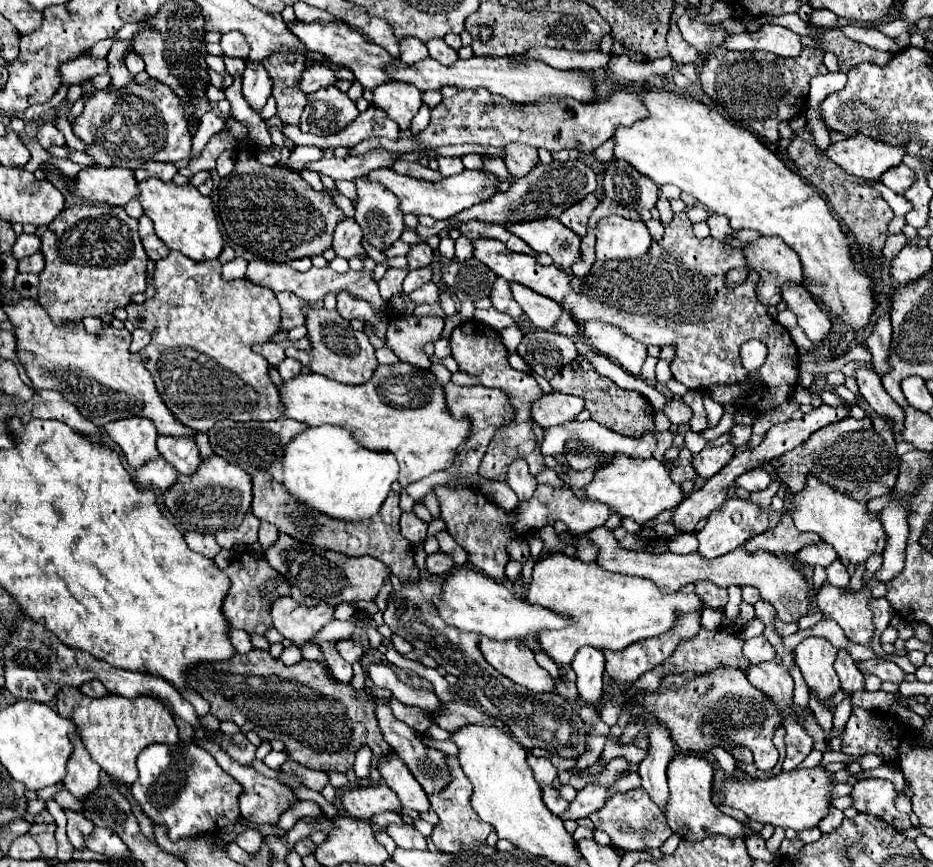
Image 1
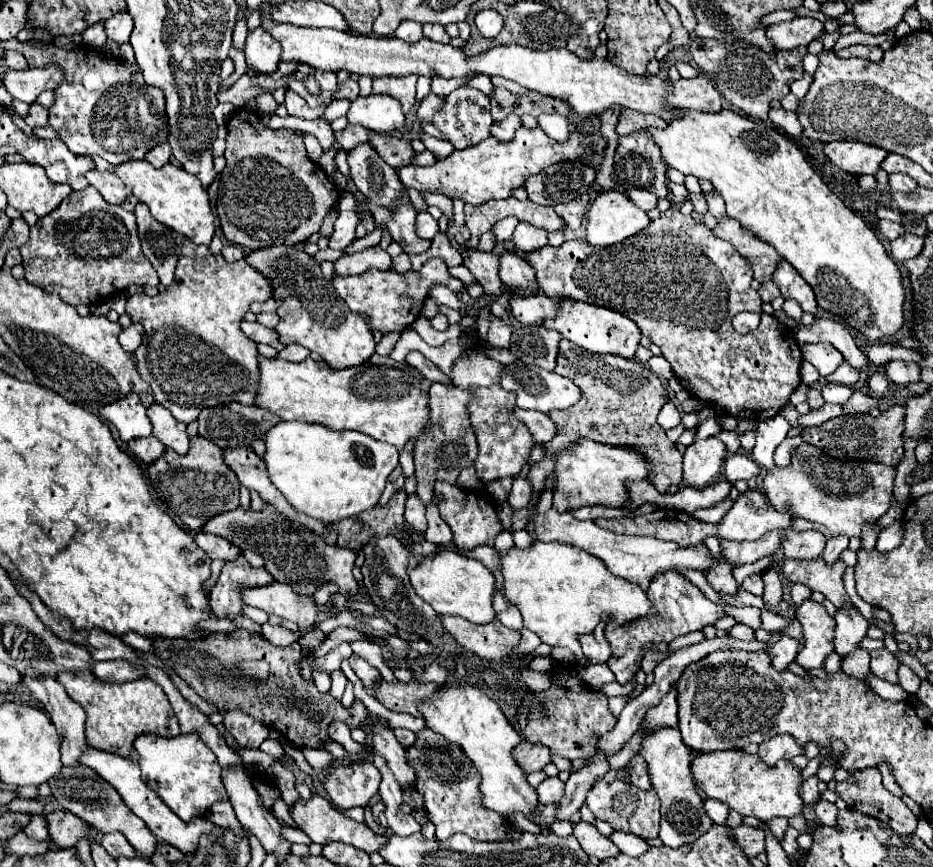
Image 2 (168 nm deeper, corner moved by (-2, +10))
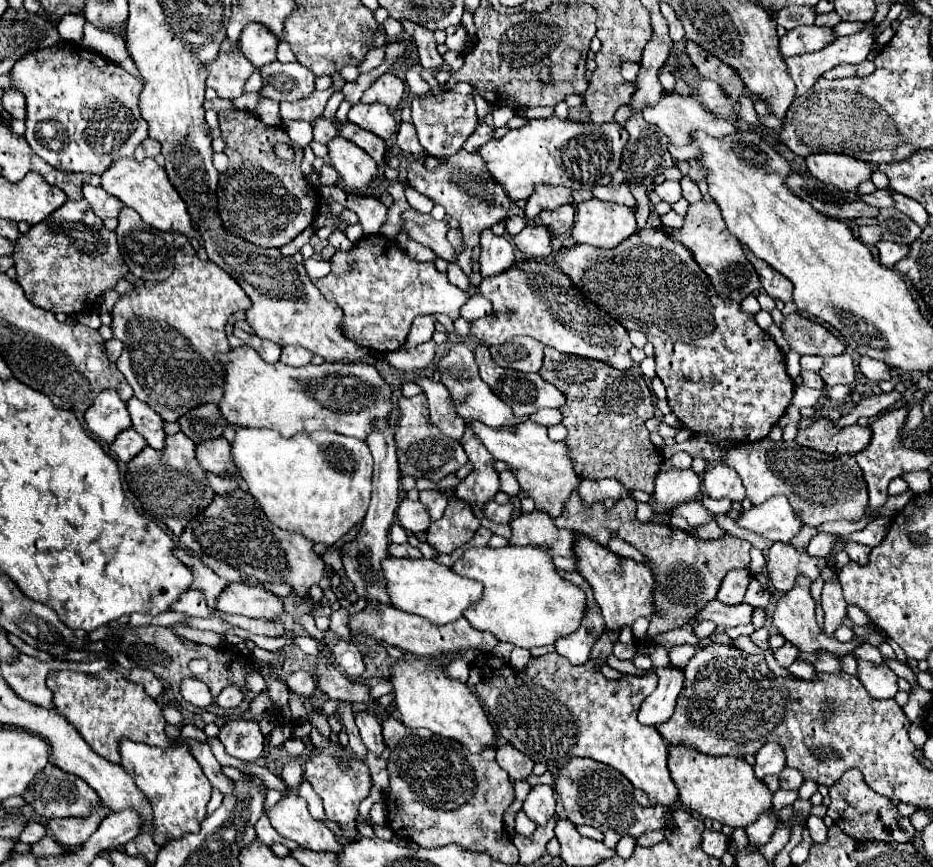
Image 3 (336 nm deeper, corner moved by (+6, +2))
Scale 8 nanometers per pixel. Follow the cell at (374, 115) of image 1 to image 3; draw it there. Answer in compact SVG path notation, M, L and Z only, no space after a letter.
M356 103L350 111L348 111L348 121L382 137L382 139L390 139L396 131L396 121L390 113L390 109L386 109L386 105L378 105L378 103Z

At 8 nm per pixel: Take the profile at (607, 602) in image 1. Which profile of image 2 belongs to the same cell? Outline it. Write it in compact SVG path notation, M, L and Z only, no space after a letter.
M534 541L526 549L514 545L498 555L504 577L504 597L510 605L520 609L524 627L536 633L542 643L572 649L578 665L582 665L582 649L576 635L590 633L602 621L624 625L636 617L648 617L652 613L646 591L614 577L598 557L592 557L574 545L560 541Z

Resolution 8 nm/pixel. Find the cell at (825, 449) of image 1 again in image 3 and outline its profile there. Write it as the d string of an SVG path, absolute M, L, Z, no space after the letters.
M820 419L814 425L800 429L794 441L822 453L854 455L870 443L870 427L836 427L830 419Z

